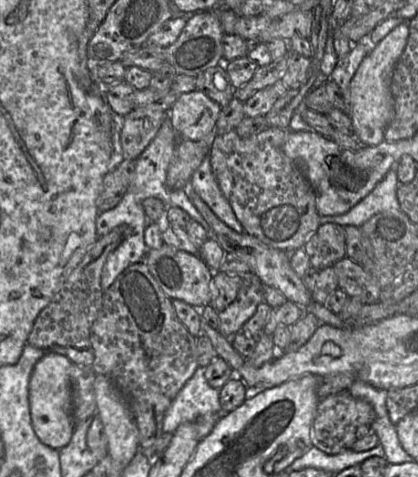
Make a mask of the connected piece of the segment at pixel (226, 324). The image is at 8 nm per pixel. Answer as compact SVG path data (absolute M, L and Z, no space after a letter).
M238 274L244 277L236 299L219 312L218 331L225 337L241 332L242 326L254 315L257 306L264 302L263 283L255 274Z

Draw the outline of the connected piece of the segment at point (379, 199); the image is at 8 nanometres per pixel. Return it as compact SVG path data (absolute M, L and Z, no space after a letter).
M390 169L374 189L350 210L340 215L320 216L320 225L335 223L343 227L360 227L375 214L401 211L396 193L398 184L396 170Z

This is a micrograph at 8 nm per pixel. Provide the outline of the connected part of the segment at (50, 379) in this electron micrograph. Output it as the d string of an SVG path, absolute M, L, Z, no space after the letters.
M50 353L34 366L29 382L29 404L33 429L39 440L54 449L65 447L75 430L72 417L72 399L69 369L72 362L67 356Z

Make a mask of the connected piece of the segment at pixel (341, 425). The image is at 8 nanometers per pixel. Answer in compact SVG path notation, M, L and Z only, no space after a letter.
M347 390L320 399L312 425L311 443L329 455L351 449L357 440L355 431L360 425L370 426L375 420L375 411L370 403L353 397Z

